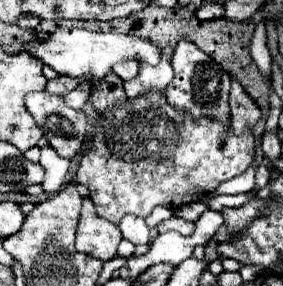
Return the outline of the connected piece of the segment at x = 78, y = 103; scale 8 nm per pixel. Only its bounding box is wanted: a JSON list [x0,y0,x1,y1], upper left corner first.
[64,81,92,109]

